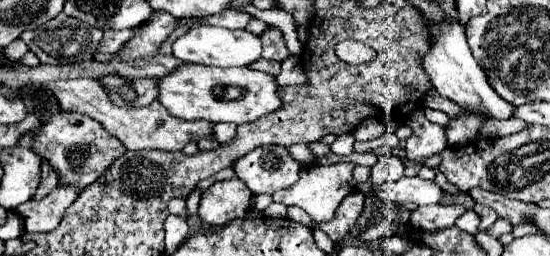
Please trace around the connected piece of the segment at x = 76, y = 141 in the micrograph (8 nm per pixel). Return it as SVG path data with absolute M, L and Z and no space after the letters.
M55 113L51 115L37 131L37 137L31 143L31 151L35 155L39 155L41 159L45 159L53 171L59 175L59 187L67 187L73 185L79 191L89 187L95 179L99 179L103 175L103 171L115 161L119 159L127 149L125 145L109 135L103 125L87 115L81 113Z

